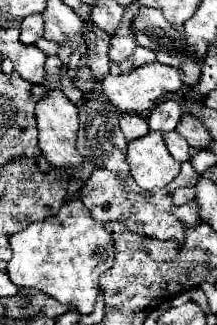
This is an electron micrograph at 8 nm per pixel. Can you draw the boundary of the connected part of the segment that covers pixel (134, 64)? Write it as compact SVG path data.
M137 47L133 55L129 55L129 59L125 59L123 63L119 63L121 67L121 73L129 73L141 65L147 65L147 63L153 63L155 61L155 53L151 49L145 49L145 47Z

